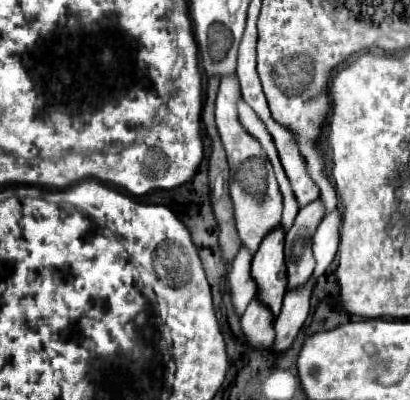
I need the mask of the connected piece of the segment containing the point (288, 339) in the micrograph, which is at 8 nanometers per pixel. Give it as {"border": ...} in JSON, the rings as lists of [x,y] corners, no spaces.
{"border":[[[309,280],[307,286],[303,286],[303,290],[299,290],[299,294],[285,294],[281,314],[275,320],[273,350],[277,354],[285,352],[293,344],[299,328],[303,326],[303,322],[309,314],[309,296],[311,296],[313,284],[315,284],[315,280]]]}

